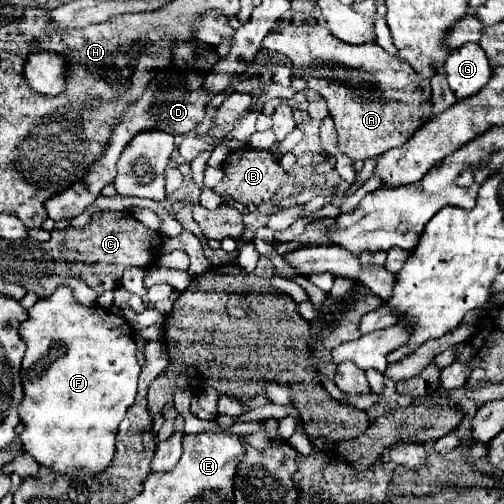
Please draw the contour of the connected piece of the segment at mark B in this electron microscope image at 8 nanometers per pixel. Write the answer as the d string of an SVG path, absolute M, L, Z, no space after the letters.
M249 145L229 153L221 169L223 169L225 177L223 177L223 181L213 191L217 195L223 195L223 197L231 195L235 201L243 203L245 207L247 205L261 205L261 203L271 201L275 191L283 183L287 183L287 173L281 169L279 161L275 161L267 151L259 151L259 149L253 149Z

